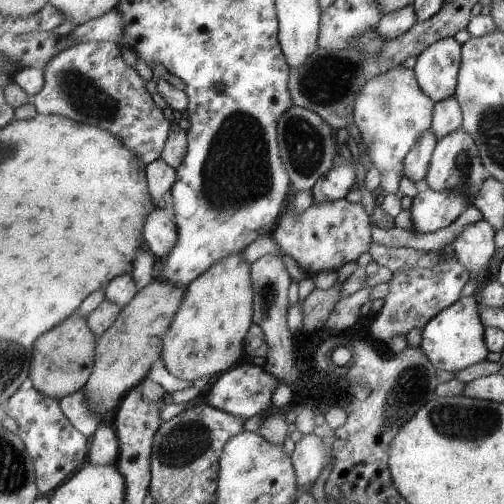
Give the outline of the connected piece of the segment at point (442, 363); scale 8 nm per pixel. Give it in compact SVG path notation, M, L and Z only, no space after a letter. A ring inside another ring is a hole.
M474 296L460 297L458 301L440 310L422 328L420 348L438 370L459 373L488 356L486 327L480 318L479 302Z

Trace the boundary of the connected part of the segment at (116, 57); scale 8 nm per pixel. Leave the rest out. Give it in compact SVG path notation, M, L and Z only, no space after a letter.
M89 41L64 50L50 65L43 67L46 86L35 96L33 105L38 114L64 116L111 131L147 168L163 154L170 124L164 112L152 102L135 66L127 66L121 49L121 44L116 42Z

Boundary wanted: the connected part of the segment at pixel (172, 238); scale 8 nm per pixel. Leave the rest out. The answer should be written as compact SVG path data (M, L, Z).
M156 206L154 212L148 214L143 227L143 238L145 248L157 258L166 256L176 245L177 229L170 216L166 214L166 210Z

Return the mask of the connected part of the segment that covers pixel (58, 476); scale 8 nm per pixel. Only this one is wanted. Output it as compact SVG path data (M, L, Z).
M33 387L20 390L6 406L8 416L19 422L19 436L27 443L36 460L39 490L43 494L57 490L74 472L78 473L85 466L86 458L91 454L90 440L64 413L60 400L48 397Z

